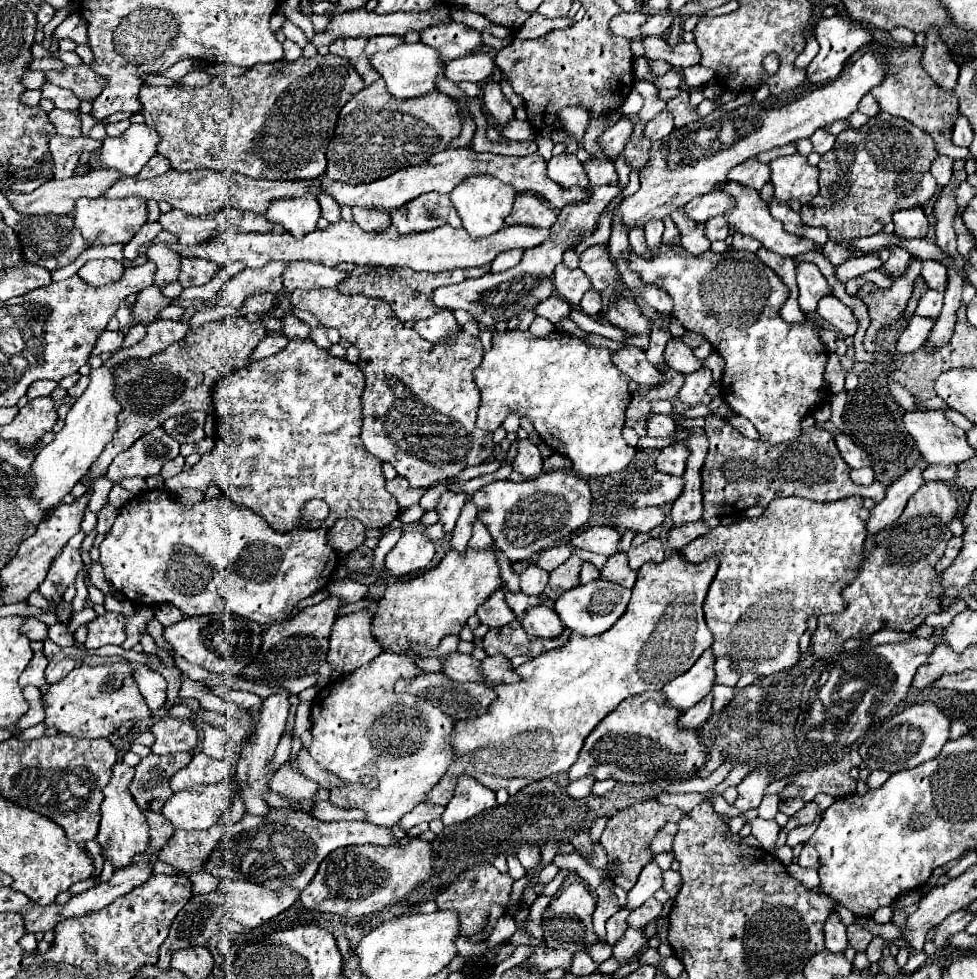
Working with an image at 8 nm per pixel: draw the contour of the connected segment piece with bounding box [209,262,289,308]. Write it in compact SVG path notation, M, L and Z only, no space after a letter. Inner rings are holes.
M269 262L261 270L245 268L243 272L233 276L227 282L227 286L223 288L223 292L215 300L211 300L209 304L241 308L243 300L249 294L255 294L255 292L277 294L283 288L283 272L287 266L289 266L287 262Z

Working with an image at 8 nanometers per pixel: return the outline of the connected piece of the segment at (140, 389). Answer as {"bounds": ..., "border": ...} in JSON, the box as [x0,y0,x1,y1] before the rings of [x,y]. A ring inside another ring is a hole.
{"bounds":[87,316,267,478],"border":[[[239,316],[235,320],[227,318],[187,330],[187,334],[179,342],[173,342],[151,358],[131,358],[129,362],[123,362],[113,372],[115,396],[121,404],[121,412],[117,416],[119,428],[113,434],[113,440],[105,446],[103,454],[89,468],[87,478],[105,476],[107,466],[117,454],[125,452],[137,438],[141,438],[149,430],[159,428],[167,418],[179,416],[187,410],[211,412],[209,392],[213,382],[247,366],[249,354],[265,338],[265,334],[267,332],[261,322],[249,322],[245,316]]]}

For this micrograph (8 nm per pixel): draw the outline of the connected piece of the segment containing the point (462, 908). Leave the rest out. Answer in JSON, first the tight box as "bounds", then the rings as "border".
{"bounds":[435,864,513,936],"border":[[[493,864],[475,866],[475,868],[467,870],[465,874],[461,874],[461,878],[457,878],[455,884],[451,884],[443,894],[439,894],[435,898],[435,902],[437,902],[439,910],[457,910],[461,936],[473,936],[475,932],[483,930],[485,918],[489,916],[489,908],[493,904],[505,906],[509,902],[511,884],[513,884],[513,878],[509,874],[501,874]]]}

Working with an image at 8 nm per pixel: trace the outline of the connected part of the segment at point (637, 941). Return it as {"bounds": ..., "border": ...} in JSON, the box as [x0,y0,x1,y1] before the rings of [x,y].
{"bounds":[613,928,647,960],"border":[[[627,928],[627,932],[623,934],[623,938],[617,942],[617,946],[613,948],[613,956],[617,960],[627,960],[631,958],[635,952],[639,952],[643,946],[647,944],[647,936],[645,936],[645,928]]]}

